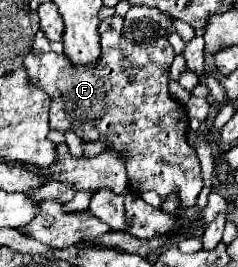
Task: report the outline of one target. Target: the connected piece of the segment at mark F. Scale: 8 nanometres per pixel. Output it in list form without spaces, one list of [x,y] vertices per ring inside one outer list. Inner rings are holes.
[[[121,16],[105,18],[99,24],[99,38],[101,38],[101,66],[93,66],[93,70],[77,70],[75,66],[69,66],[69,60],[65,54],[55,54],[49,46],[47,36],[39,30],[35,34],[33,50],[25,58],[23,66],[29,78],[29,84],[33,88],[43,90],[51,98],[51,110],[49,110],[49,122],[55,130],[73,130],[81,140],[97,140],[99,136],[107,136],[111,142],[111,148],[117,152],[125,152],[127,156],[127,176],[129,176],[129,188],[131,192],[147,192],[155,190],[161,198],[171,194],[173,190],[179,192],[181,206],[195,206],[197,194],[203,188],[201,178],[201,166],[195,150],[187,144],[187,132],[189,132],[189,118],[185,114],[183,104],[175,102],[167,92],[167,78],[161,76],[161,66],[169,66],[175,58],[175,50],[167,42],[167,38],[155,38],[153,42],[125,42],[121,38]]]

